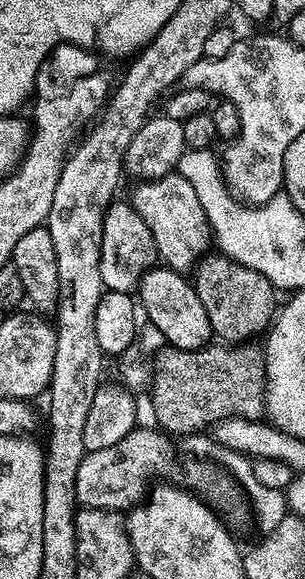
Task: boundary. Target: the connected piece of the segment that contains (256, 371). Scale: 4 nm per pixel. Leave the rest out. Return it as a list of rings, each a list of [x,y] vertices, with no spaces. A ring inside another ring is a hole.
[[[246,341],[236,345],[206,345],[200,351],[184,351],[178,347],[168,345],[162,346],[162,351],[153,359],[153,371],[157,376],[153,379],[153,387],[151,394],[155,405],[155,414],[157,416],[157,426],[165,433],[172,433],[178,437],[184,437],[194,433],[204,432],[206,429],[212,428],[214,424],[224,421],[227,418],[245,418],[253,420],[264,420],[265,413],[265,348],[253,341]]]

